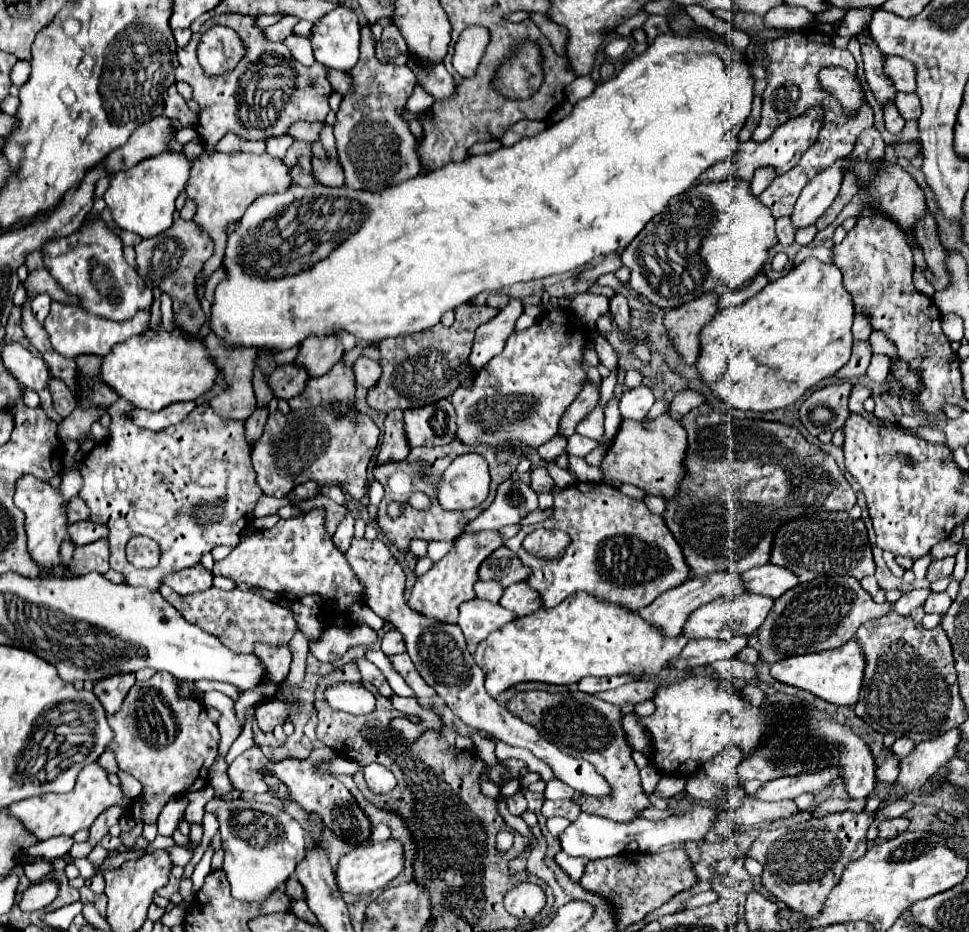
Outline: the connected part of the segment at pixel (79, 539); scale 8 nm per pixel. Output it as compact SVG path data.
M80 521L68 525L68 539L74 545L86 545L92 541L98 541L102 537L108 537L108 527L94 523L94 521Z

